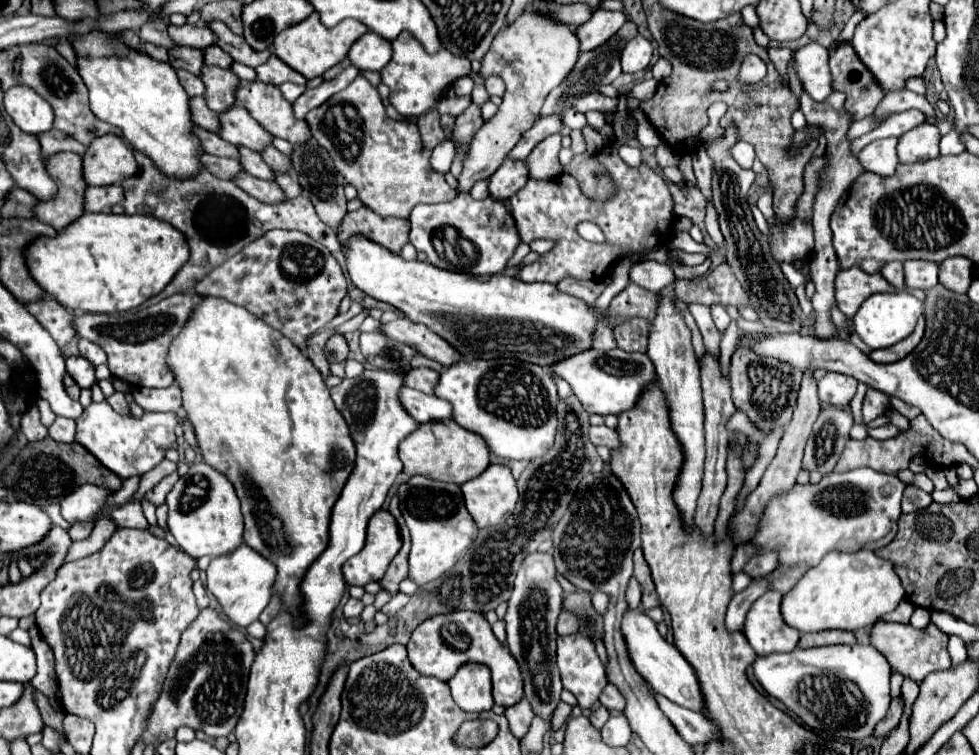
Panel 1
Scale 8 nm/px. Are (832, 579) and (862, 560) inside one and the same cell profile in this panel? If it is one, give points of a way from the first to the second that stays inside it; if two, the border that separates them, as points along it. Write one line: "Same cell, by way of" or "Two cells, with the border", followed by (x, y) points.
Same cell, by way of (843, 563)

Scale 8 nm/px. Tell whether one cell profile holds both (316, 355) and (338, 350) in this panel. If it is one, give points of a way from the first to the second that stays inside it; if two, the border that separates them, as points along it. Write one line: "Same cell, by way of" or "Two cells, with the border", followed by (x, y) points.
Two cells, with the border (330, 364), (330, 361), (327, 359), (325, 353), (325, 345), (326, 342), (329, 340), (329, 337), (331, 337), (331, 335), (334, 335), (336, 332)

